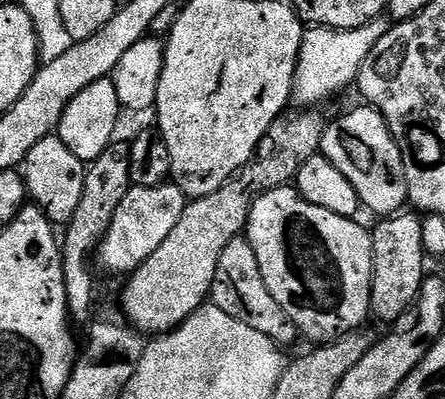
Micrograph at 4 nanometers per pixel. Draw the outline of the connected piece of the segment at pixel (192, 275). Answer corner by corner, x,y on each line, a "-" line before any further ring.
320,104
284,113
265,132
254,156
224,186
209,196
188,201
181,220
177,220
177,228
173,228
161,248
126,279
122,317
140,335
169,334
208,301
213,276
217,276
217,260
221,260
221,252
225,252
229,240
246,231
247,217
255,199
266,190
291,186
299,177
301,164
320,153
327,125
333,121
329,107

